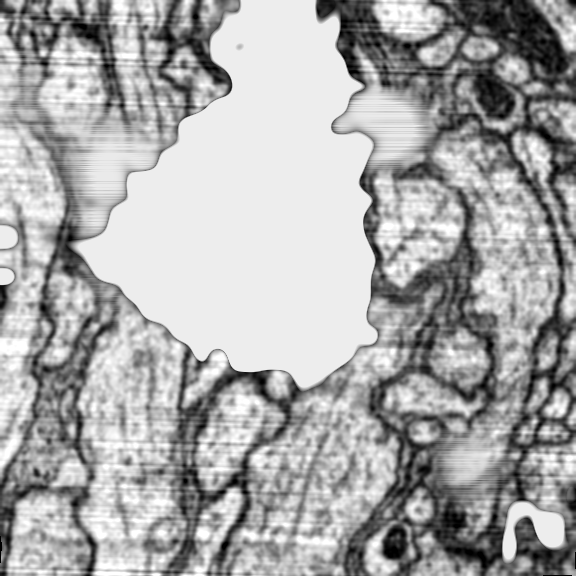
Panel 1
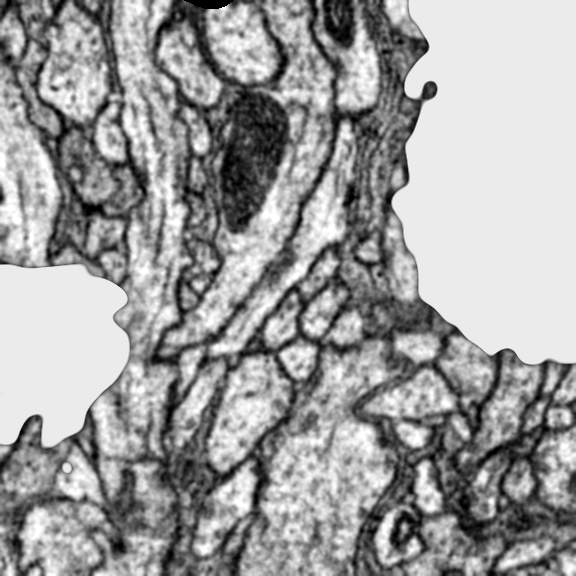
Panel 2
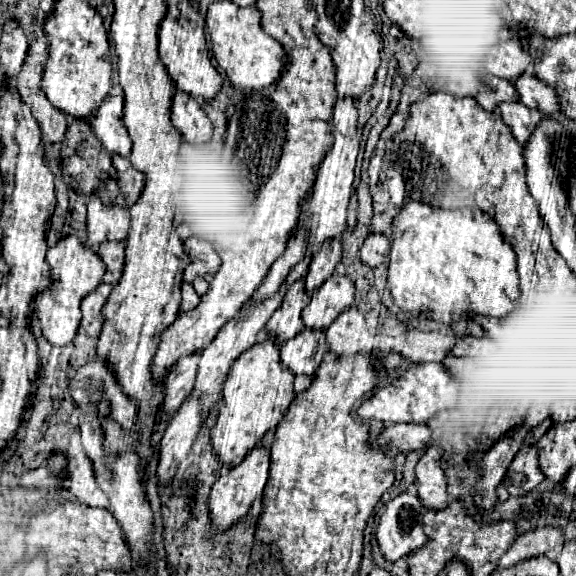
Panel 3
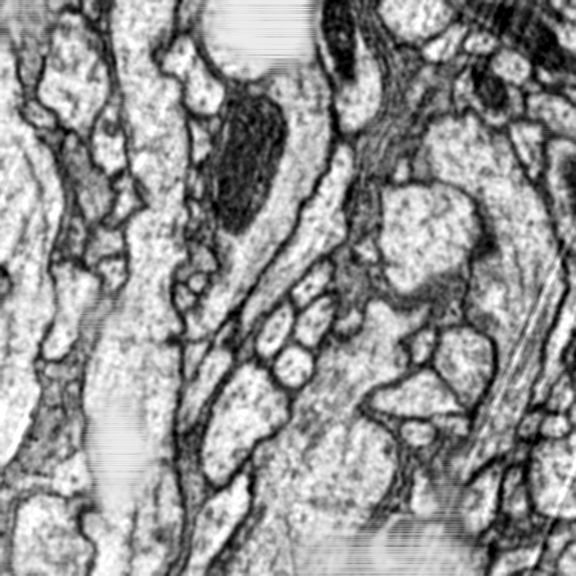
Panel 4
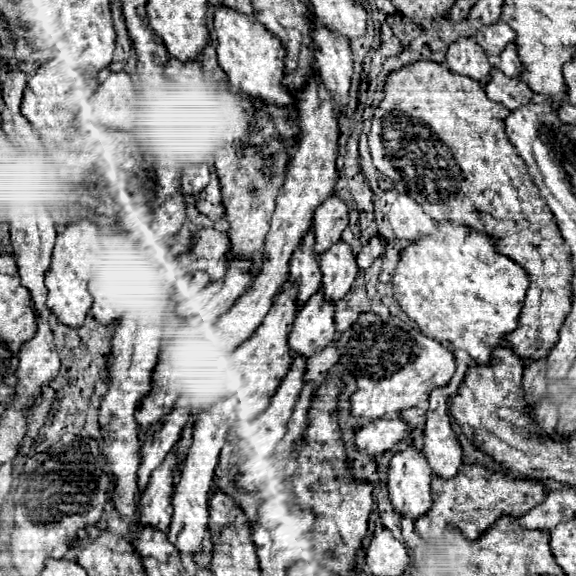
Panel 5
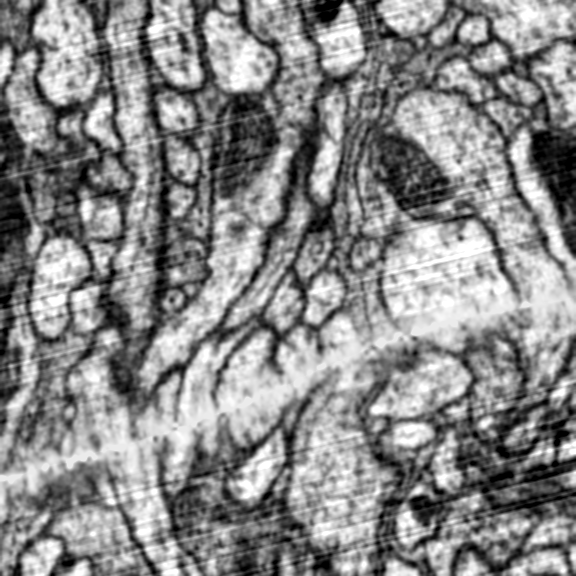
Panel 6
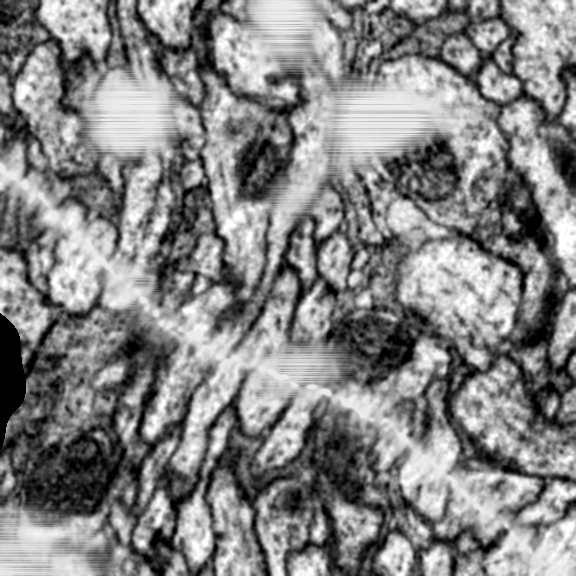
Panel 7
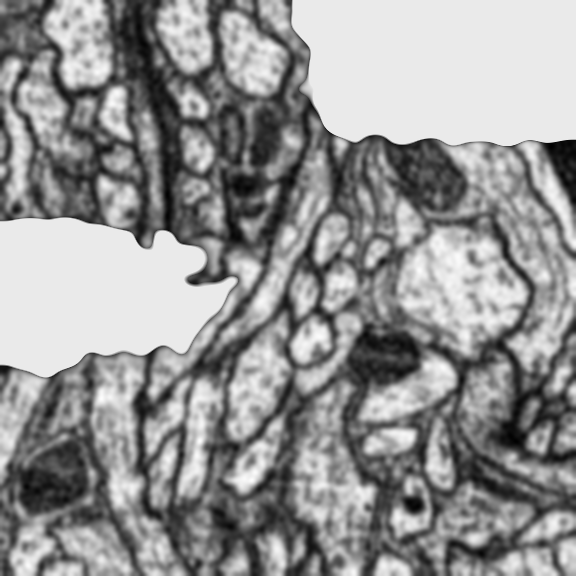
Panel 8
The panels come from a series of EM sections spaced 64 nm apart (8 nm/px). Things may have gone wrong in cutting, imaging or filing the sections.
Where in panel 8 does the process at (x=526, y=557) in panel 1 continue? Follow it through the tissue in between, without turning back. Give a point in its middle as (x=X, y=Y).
(x=546, y=528)

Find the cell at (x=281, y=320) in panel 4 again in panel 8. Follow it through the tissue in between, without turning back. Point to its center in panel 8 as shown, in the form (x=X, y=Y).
(x=304, y=291)

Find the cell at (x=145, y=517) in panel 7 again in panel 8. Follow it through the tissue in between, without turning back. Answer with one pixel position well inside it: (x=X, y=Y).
(x=162, y=473)

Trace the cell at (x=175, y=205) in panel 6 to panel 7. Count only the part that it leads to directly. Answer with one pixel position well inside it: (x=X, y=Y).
(x=193, y=173)

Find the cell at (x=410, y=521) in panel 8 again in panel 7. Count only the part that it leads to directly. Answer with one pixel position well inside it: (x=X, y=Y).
(x=425, y=479)

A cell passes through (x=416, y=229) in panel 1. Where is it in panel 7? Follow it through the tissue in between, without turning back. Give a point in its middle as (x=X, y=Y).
(x=472, y=297)

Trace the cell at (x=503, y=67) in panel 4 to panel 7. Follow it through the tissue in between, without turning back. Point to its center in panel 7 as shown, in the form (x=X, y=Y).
(x=486, y=36)

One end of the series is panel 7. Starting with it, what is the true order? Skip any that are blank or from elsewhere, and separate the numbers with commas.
7, 5, 8, 6, 3, 2, 4, 1

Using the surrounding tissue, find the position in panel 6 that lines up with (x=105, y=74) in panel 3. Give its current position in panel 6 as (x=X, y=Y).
(x=93, y=77)

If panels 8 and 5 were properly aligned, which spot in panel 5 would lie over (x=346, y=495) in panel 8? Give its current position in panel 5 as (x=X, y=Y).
(x=343, y=488)

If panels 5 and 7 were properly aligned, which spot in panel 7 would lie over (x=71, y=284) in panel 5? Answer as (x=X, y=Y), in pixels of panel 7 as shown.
(x=77, y=283)

